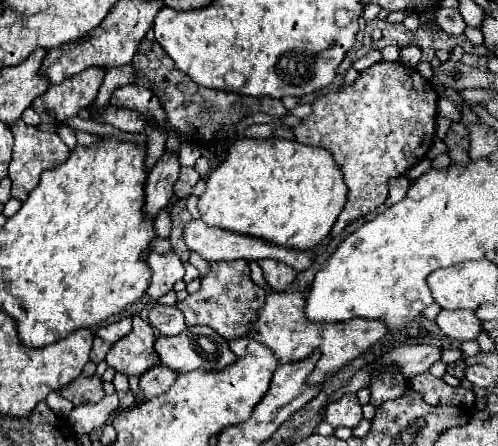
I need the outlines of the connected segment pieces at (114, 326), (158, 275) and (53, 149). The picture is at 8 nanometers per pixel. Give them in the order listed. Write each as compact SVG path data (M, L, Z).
M124 317L124 319L116 321L116 323L110 323L110 325L106 325L106 327L100 327L100 329L96 331L96 335L102 337L104 341L108 341L108 343L112 345L114 341L122 339L122 337L128 335L130 331L132 331L132 319L130 319L130 317Z
M150 253L148 265L152 269L152 279L146 293L152 299L160 299L184 277L184 265L176 253Z
M16 121L16 125L10 125L10 131L14 135L14 155L10 161L8 177L12 181L12 197L24 201L30 195L30 191L38 185L42 171L64 163L70 155L70 149L62 143L62 139L56 133L40 131L38 127L26 125L24 121Z

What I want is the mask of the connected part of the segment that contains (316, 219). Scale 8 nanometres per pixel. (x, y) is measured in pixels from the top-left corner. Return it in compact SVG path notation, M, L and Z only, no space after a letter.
M278 137L238 139L230 145L224 163L208 177L206 191L200 197L198 209L202 213L202 221L212 227L260 237L284 247L314 249L330 235L332 225L336 223L340 211L344 209L344 203L348 201L346 195L348 187L344 185L342 169L328 149Z

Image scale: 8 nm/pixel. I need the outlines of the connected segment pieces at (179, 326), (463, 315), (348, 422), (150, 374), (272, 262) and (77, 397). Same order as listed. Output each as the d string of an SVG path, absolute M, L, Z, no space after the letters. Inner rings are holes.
M154 303L148 311L148 321L160 335L178 335L186 329L184 317L174 305Z
M442 309L436 317L436 323L450 339L458 341L476 341L476 337L482 331L480 319L474 315L474 311L468 309L458 309L458 311Z
M346 393L342 399L334 401L326 409L326 421L338 429L338 427L356 427L362 421L362 407L358 403L356 393Z
M156 365L156 367L152 367L150 371L146 371L142 377L140 377L140 387L142 387L142 401L148 401L148 399L152 399L152 397L156 397L156 395L162 395L162 393L166 393L172 385L174 385L174 381L176 381L176 377L178 377L180 373L172 373L172 369L168 369L166 365Z
M262 259L262 261L258 261L258 265L262 267L264 279L272 287L272 291L286 291L298 275L296 269L292 269L290 265L282 263L282 261L276 261L276 259Z
M98 375L92 377L76 377L70 385L66 385L64 389L60 389L60 395L68 401L72 401L74 405L82 405L82 403L96 403L104 397L104 389L102 389L102 379Z

